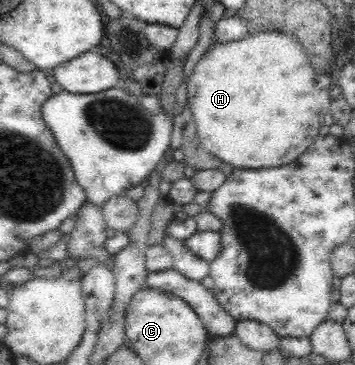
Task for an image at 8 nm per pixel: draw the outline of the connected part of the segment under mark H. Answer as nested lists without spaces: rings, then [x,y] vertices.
[[[266,31],[244,39],[215,42],[195,64],[186,93],[202,148],[235,168],[258,170],[291,163],[306,151],[325,125],[324,115],[330,112],[332,86],[330,73],[314,73],[302,45],[292,36]]]

